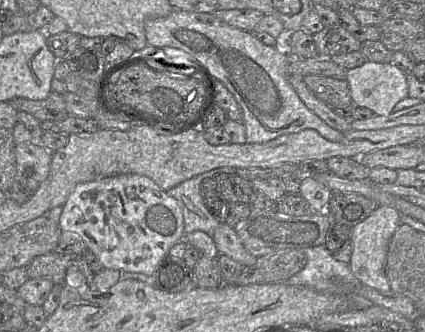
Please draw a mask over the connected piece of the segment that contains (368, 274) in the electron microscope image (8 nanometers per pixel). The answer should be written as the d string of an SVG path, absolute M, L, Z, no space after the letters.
M378 206L370 216L350 230L349 239L353 246L351 259L348 263L350 270L361 283L380 292L391 290L385 273L385 266L389 242L400 224L400 213L395 208Z

